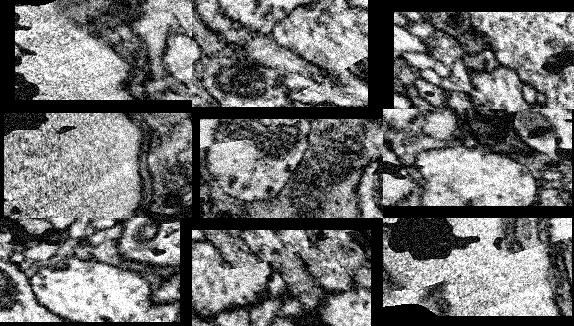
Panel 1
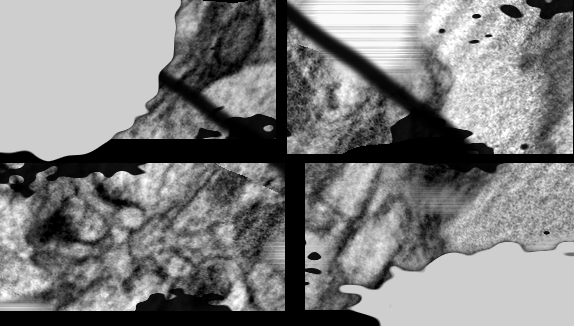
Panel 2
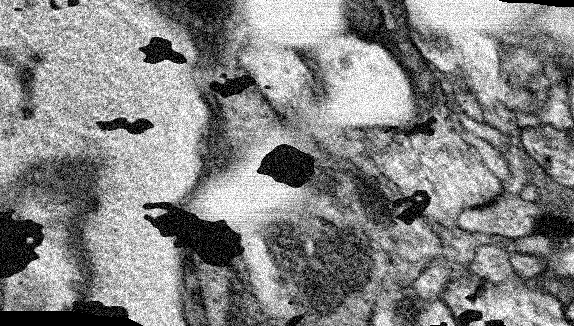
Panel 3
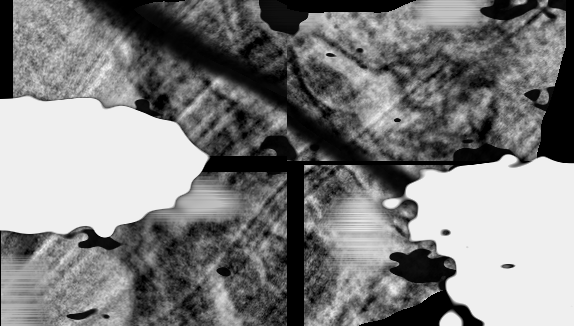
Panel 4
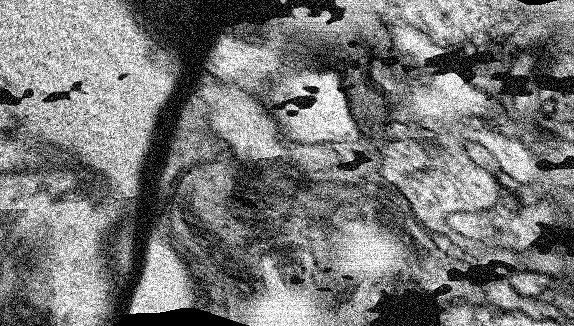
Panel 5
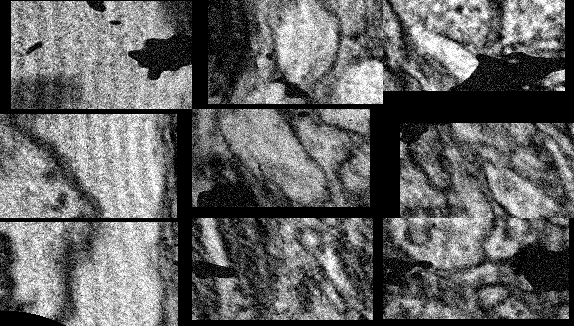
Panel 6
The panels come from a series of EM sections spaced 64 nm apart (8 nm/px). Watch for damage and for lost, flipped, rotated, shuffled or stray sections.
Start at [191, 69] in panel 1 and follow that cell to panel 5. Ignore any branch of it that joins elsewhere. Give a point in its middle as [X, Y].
[238, 116]

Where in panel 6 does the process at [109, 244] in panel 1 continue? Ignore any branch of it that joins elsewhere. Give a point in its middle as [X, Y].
[490, 296]

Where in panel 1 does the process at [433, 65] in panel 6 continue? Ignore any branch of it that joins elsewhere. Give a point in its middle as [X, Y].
[536, 116]

